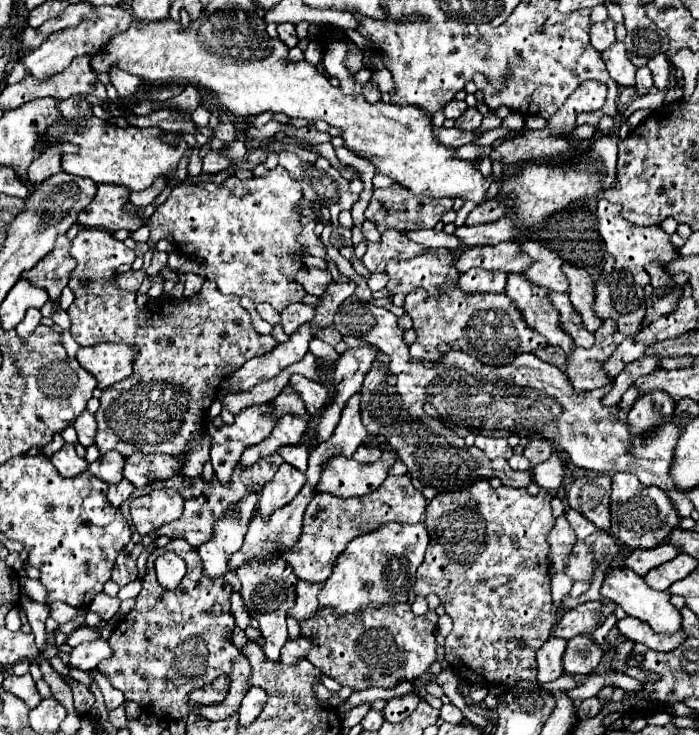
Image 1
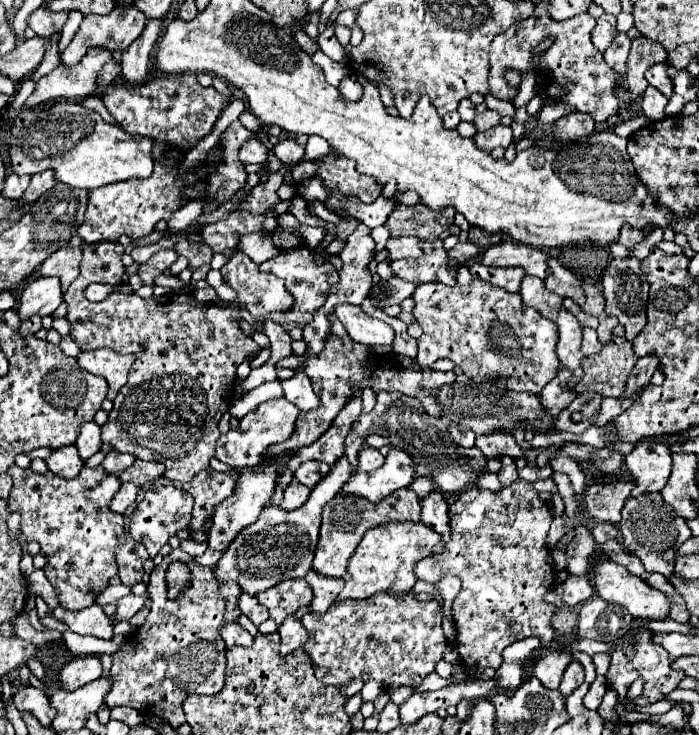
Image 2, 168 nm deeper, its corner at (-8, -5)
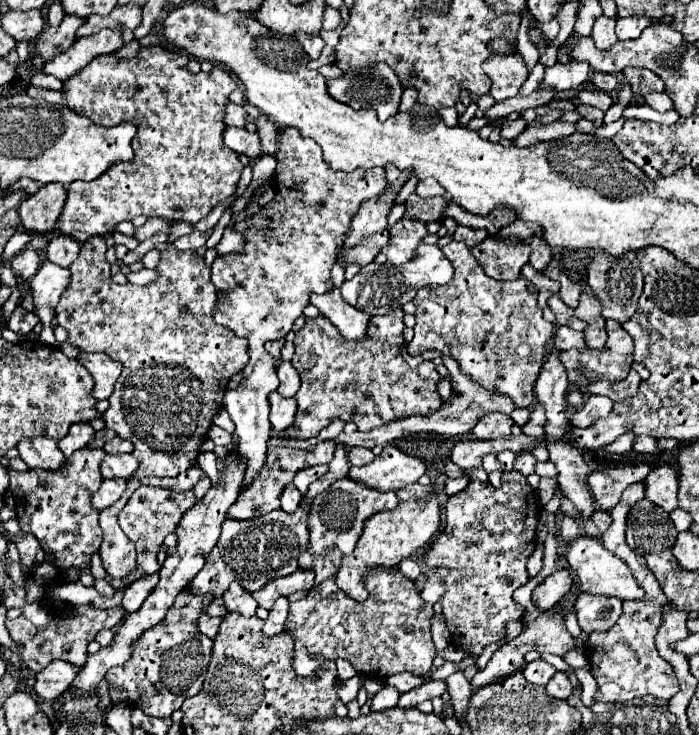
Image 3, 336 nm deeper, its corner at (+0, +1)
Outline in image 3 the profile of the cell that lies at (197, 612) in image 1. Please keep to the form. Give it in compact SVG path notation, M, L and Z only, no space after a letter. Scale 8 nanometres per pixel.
M183 590L165 618L135 642L131 658L123 666L115 666L107 672L105 678L109 684L125 688L129 692L129 702L147 716L169 718L173 710L181 708L185 698L195 696L201 690L211 660L213 640L199 632L197 618L203 614L201 608L211 600L211 594L195 596L189 590Z

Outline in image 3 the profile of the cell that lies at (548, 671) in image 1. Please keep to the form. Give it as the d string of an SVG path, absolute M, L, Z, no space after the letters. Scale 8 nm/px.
M533 660L533 662L529 662L529 664L525 666L523 676L525 676L525 680L531 682L531 684L541 684L541 686L545 686L545 684L553 678L555 672L557 672L557 670L555 670L551 664L547 664L545 660Z

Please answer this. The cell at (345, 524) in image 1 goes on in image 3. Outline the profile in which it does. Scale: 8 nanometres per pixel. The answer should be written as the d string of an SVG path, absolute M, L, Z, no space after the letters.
M343 478L335 482L331 488L321 492L309 510L309 546L315 554L329 552L333 548L339 548L345 556L353 552L357 540L363 532L363 522L381 512L381 510L393 510L399 504L399 498L395 492L381 492L371 490L369 486L363 486L361 482L355 482L351 478Z

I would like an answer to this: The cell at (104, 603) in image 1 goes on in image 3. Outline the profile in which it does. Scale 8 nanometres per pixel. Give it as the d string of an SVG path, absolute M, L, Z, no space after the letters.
M153 574L153 576L145 576L145 578L139 578L135 582L131 582L127 588L125 588L125 596L123 596L123 608L131 614L131 612L137 612L141 608L141 604L145 602L145 598L153 592L153 588L157 586L157 580L159 576Z

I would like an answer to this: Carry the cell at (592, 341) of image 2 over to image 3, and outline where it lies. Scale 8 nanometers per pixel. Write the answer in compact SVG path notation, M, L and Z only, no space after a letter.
M559 326L555 336L553 336L553 346L557 350L569 350L569 348L583 348L585 346L585 338L583 332L575 332L567 326Z

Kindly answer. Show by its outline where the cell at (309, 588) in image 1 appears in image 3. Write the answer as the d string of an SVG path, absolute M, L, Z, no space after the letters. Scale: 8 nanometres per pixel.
M307 548L299 556L299 566L313 568L315 570L315 584L321 584L323 580L327 580L339 572L341 556L343 554L339 554L339 550L331 550L331 554L311 554L311 550Z

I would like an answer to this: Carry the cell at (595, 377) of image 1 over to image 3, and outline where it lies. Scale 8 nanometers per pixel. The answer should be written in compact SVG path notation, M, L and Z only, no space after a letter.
M607 320L607 334L609 334L609 338L607 338L607 344L603 350L583 348L583 350L565 350L559 354L559 360L567 368L567 378L573 386L585 388L587 384L597 382L597 380L617 382L629 374L631 364L633 364L633 338L615 320Z

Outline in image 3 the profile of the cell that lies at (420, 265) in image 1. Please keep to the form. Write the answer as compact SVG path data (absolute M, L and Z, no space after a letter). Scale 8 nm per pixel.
M401 218L389 228L389 232L391 232L391 242L387 242L387 246L383 246L381 252L387 256L389 262L405 264L415 256L415 248L423 240L427 228L419 220Z

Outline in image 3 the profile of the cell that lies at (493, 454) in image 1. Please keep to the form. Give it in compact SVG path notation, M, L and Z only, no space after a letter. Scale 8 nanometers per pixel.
M489 412L479 418L479 422L471 430L471 434L477 440L491 440L491 438L499 438L499 436L509 436L511 426L513 426L511 416L501 414L501 412Z

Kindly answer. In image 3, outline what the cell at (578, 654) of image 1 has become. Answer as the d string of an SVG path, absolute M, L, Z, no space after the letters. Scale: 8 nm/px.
M557 672L557 674L551 678L551 682L545 686L545 690L547 690L549 696L559 698L559 700L565 700L565 698L571 694L571 682L569 682L567 674Z

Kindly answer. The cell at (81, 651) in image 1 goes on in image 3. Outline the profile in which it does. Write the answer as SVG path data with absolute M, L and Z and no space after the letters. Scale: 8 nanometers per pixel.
M55 660L35 676L33 690L41 700L53 702L63 690L67 690L67 686L75 680L77 674L79 674L77 666L71 666L63 660Z

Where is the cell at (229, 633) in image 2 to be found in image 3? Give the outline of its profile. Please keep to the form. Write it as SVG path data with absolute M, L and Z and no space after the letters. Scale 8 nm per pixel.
M201 614L201 616L199 616L199 622L197 622L199 630L201 630L205 636L209 636L209 638L215 638L215 634L217 634L217 630L219 630L219 624L221 624L221 618L211 618L211 616L207 616L207 614Z

